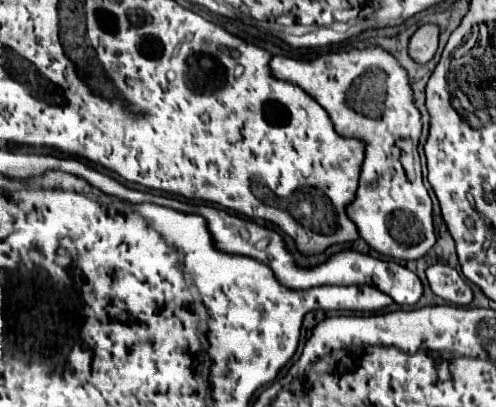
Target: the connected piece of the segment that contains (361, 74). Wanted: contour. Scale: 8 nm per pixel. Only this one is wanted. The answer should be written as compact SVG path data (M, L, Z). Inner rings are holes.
M382 46L348 51L329 52L326 56L318 56L314 60L296 60L292 56L274 56L270 62L272 74L280 80L294 82L302 86L320 106L324 106L334 122L334 128L342 136L356 136L360 140L366 140L366 158L362 164L360 174L360 186L356 192L356 200L348 206L350 218L356 222L360 236L368 242L370 248L376 252L396 258L396 260L418 260L422 258L434 244L436 244L436 232L432 224L432 200L428 196L426 186L420 178L414 182L408 180L402 164L400 164L400 150L396 148L398 138L412 138L418 140L422 132L422 114L414 104L414 92L408 78L408 72L402 68L402 64L396 60L392 52L388 52Z

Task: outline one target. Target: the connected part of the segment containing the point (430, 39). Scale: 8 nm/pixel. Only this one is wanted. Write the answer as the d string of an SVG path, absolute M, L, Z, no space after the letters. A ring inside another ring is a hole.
M424 24L412 34L410 44L408 44L408 52L414 58L414 62L424 64L434 56L436 48L438 48L438 36L440 36L438 24Z

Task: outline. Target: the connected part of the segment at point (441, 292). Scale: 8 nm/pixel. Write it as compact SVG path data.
M436 264L426 270L426 276L428 276L430 288L436 296L440 296L456 306L468 306L472 302L474 294L472 294L470 284L454 268Z

